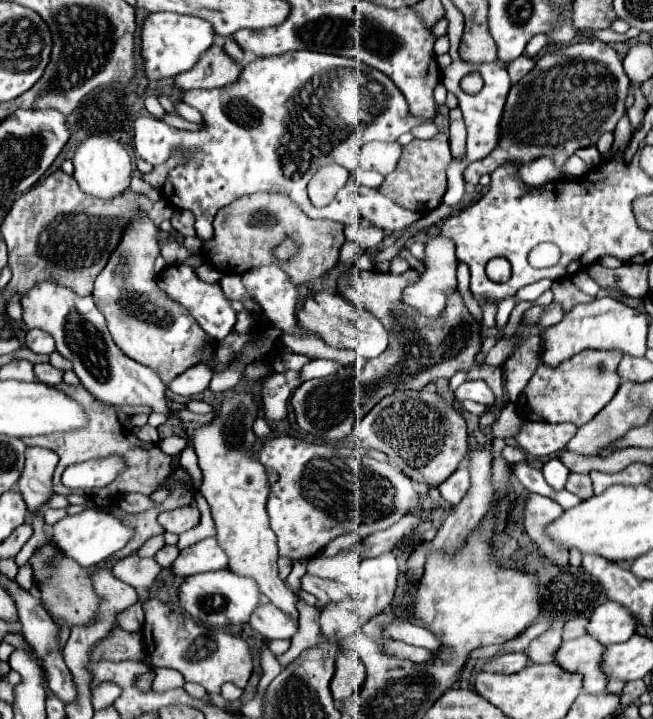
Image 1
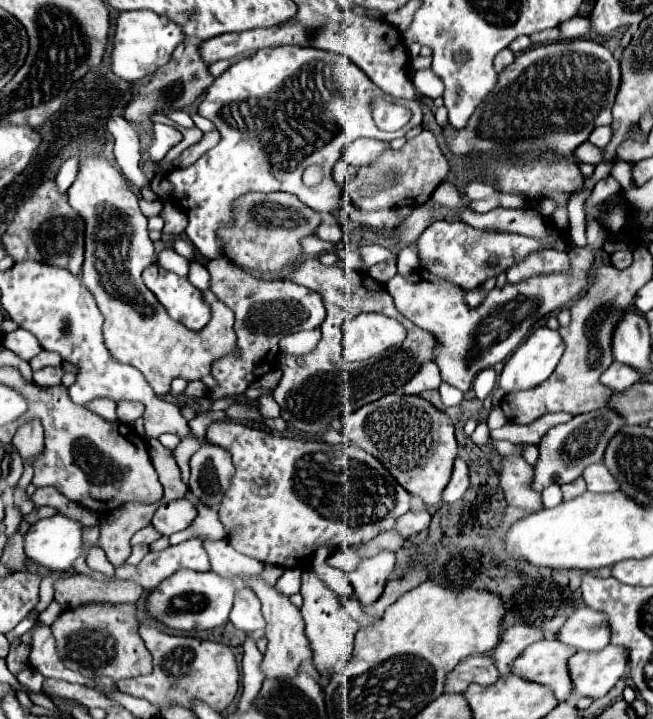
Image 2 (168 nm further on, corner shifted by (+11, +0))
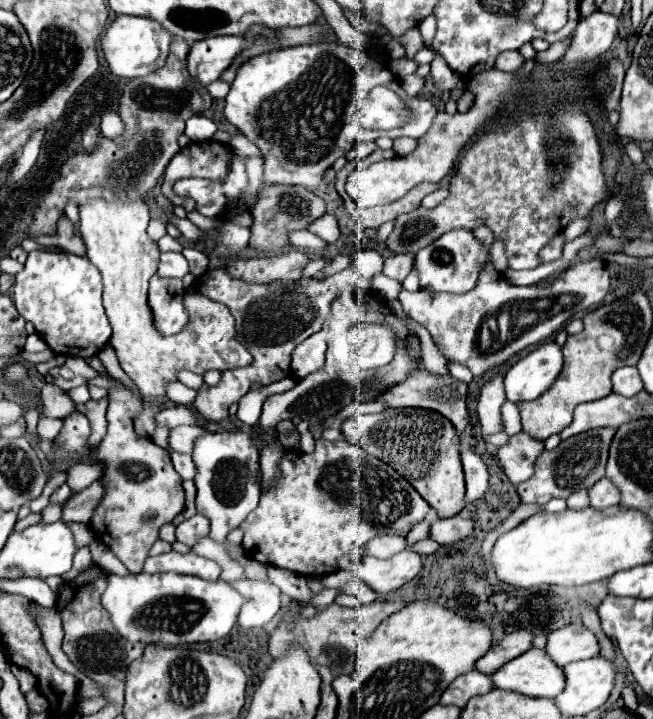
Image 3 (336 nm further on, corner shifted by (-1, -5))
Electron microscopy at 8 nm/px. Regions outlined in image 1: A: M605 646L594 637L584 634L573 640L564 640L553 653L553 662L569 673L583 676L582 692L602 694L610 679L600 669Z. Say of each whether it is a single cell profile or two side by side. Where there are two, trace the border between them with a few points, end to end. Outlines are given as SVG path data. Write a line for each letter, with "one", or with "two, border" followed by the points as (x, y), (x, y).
A: one

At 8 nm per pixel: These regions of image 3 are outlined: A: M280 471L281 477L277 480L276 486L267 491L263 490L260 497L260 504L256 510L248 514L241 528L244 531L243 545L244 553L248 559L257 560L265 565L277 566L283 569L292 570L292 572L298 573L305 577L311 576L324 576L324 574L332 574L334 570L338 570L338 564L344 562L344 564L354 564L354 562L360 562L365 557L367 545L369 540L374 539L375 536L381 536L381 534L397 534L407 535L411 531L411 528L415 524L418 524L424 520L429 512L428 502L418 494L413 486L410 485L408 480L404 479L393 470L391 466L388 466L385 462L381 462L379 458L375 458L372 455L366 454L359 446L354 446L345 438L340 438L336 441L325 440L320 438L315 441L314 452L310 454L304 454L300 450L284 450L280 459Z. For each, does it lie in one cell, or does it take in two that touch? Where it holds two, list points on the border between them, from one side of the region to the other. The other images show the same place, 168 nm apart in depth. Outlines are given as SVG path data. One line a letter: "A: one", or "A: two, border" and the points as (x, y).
A: one

